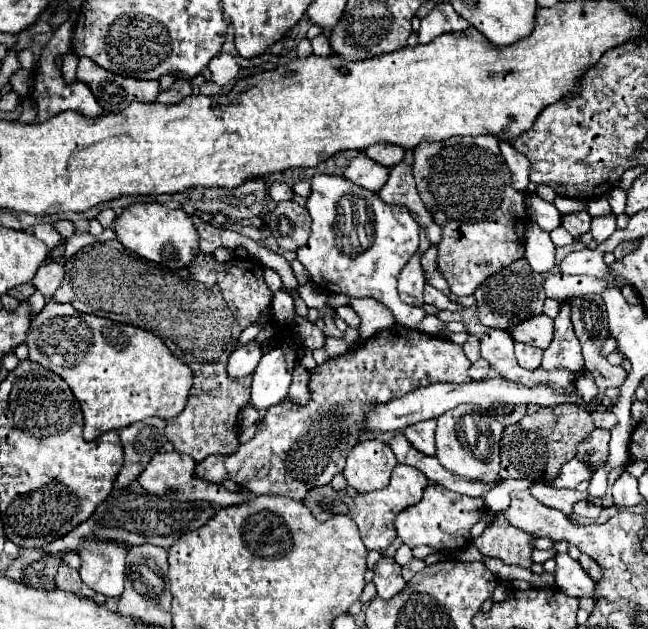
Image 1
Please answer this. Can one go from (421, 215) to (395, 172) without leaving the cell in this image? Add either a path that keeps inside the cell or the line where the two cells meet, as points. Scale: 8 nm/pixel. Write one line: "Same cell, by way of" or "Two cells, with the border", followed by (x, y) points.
Same cell, by way of (411, 194)

